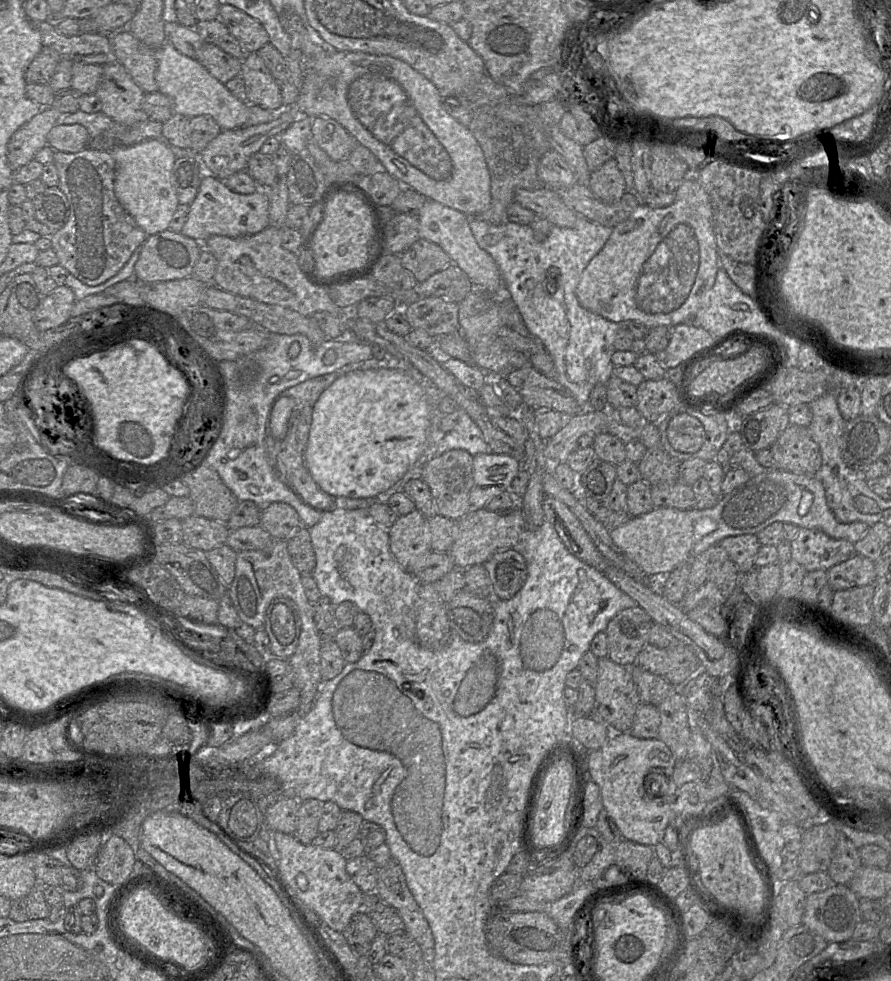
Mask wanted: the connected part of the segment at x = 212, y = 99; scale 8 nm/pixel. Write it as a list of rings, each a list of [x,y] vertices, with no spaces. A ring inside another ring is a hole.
[[[166,42],[156,50],[157,69],[155,80],[158,91],[169,96],[173,103],[173,113],[188,117],[207,114],[214,118],[222,130],[245,126],[249,118],[249,103],[236,98],[218,79],[194,58],[190,58]]]

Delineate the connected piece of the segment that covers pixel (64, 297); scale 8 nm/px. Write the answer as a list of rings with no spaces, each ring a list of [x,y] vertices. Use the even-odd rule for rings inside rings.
[[[66,285],[57,286],[51,293],[44,296],[34,323],[39,331],[58,327],[71,317],[71,309],[75,303],[73,291]]]

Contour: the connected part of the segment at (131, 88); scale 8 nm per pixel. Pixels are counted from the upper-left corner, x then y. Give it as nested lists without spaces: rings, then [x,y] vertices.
[[[118,61],[103,65],[102,79],[95,94],[101,102],[101,111],[121,125],[130,127],[135,123],[149,119],[142,109],[145,92]]]

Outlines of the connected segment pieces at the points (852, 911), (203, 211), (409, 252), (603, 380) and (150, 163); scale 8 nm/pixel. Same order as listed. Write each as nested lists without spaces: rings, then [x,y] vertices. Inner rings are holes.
[[[834,884],[832,887],[807,895],[801,924],[830,942],[844,942],[851,939],[856,925],[862,921],[859,914],[859,898],[848,885]]]
[[[205,173],[180,233],[201,243],[213,235],[238,237],[256,234],[269,226],[269,205],[270,196],[266,189],[259,188],[249,194],[237,193],[225,181]]]
[[[424,238],[418,239],[400,256],[403,267],[414,275],[418,283],[452,263],[439,245]]]
[[[579,217],[574,227],[552,226],[544,241],[537,241],[530,225],[514,222],[493,224],[481,219],[469,218],[469,227],[477,244],[488,252],[496,262],[503,279],[504,294],[515,303],[525,323],[529,336],[523,336],[508,326],[498,330],[500,342],[513,350],[525,353],[546,349],[555,365],[555,379],[566,387],[583,410],[589,408],[589,395],[597,383],[606,384],[612,376],[612,354],[618,331],[627,323],[615,323],[583,308],[577,299],[576,288],[582,272],[590,260],[602,249],[611,235],[612,228]]]
[[[157,138],[129,146],[117,145],[110,152],[116,163],[114,192],[120,204],[148,236],[167,230],[179,205],[172,184],[172,169],[177,157],[170,144]]]

